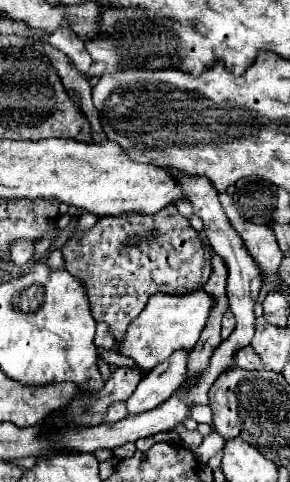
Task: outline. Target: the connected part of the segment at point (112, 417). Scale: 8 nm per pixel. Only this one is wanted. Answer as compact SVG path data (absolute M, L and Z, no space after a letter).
M112 403L110 407L108 407L108 411L106 411L106 419L104 421L120 421L120 419L124 419L128 413L126 413L126 405L124 403Z

